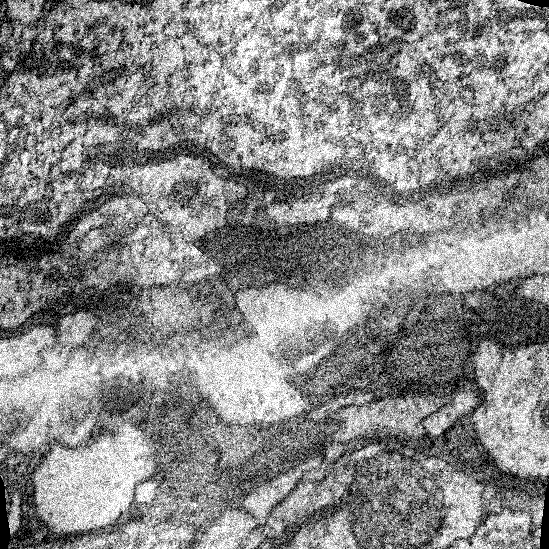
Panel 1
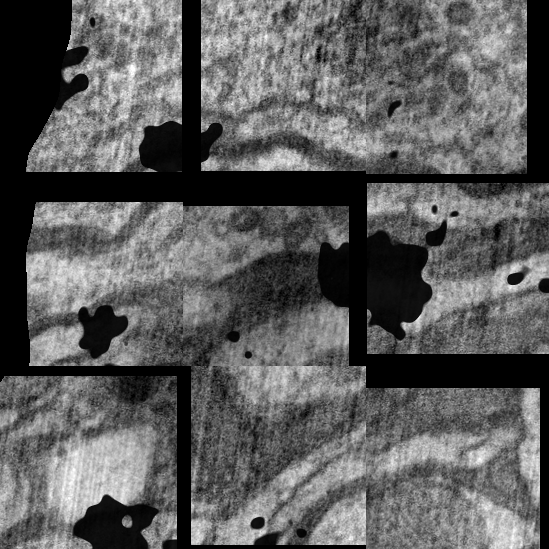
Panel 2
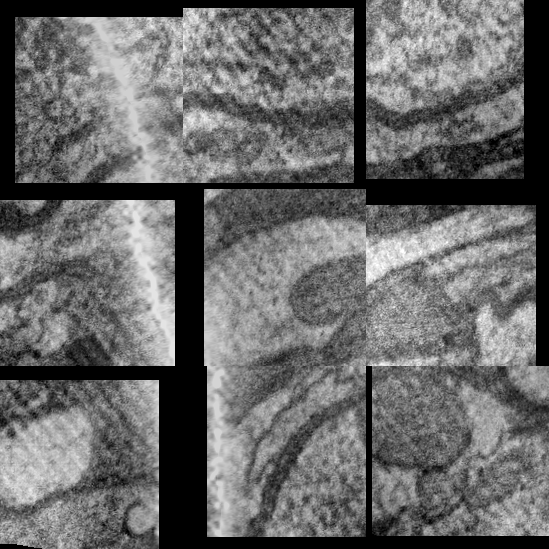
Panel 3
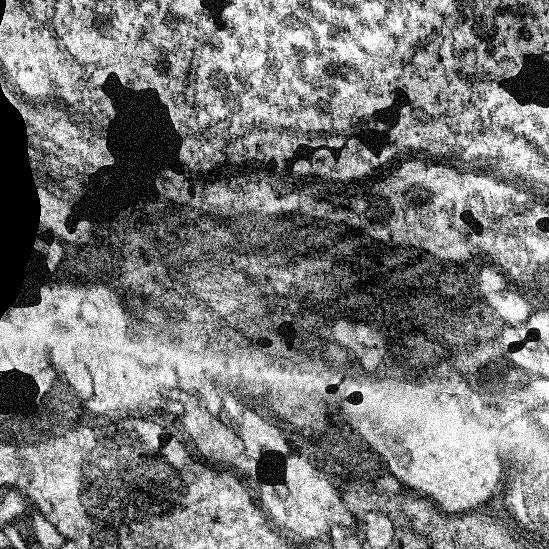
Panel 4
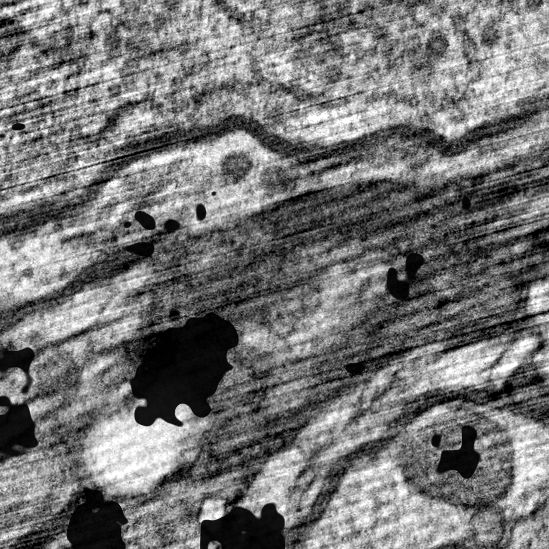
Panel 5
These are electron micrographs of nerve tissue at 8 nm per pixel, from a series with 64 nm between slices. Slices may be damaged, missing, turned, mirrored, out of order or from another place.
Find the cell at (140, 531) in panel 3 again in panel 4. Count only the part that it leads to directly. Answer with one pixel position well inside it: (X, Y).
(379, 531)

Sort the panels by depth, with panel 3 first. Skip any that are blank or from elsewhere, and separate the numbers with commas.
3, 2, 1, 5, 4

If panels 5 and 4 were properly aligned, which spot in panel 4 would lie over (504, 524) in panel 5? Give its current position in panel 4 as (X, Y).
(87, 543)

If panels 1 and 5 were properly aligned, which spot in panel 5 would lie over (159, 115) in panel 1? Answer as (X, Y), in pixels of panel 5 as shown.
(202, 95)

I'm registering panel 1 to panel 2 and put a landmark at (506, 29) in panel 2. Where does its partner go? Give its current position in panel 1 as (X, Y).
(449, 33)

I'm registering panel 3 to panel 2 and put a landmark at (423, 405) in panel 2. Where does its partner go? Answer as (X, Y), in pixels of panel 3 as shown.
(377, 330)

